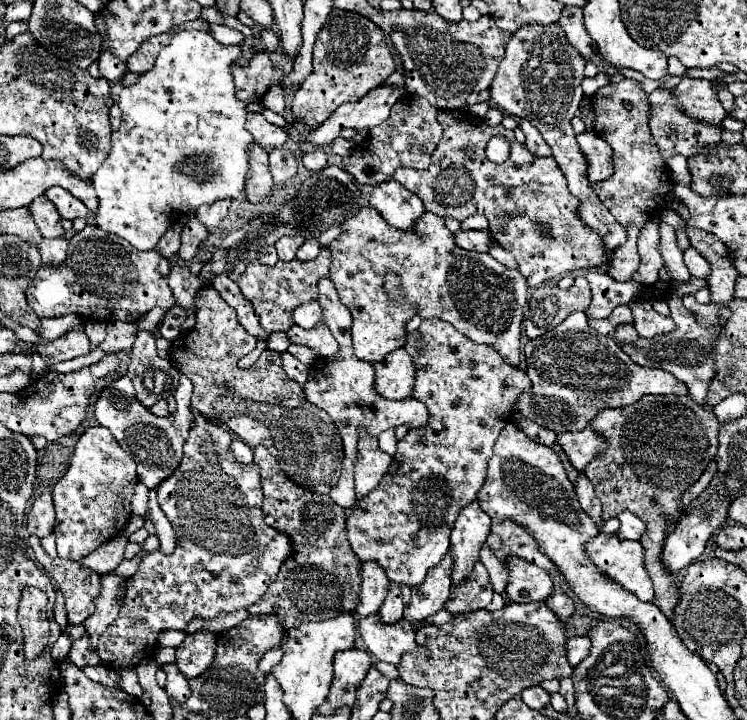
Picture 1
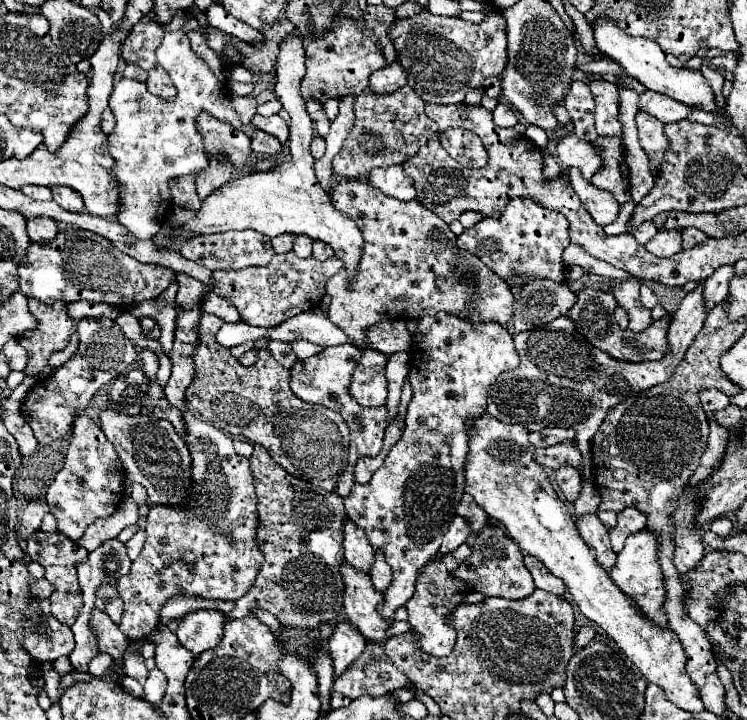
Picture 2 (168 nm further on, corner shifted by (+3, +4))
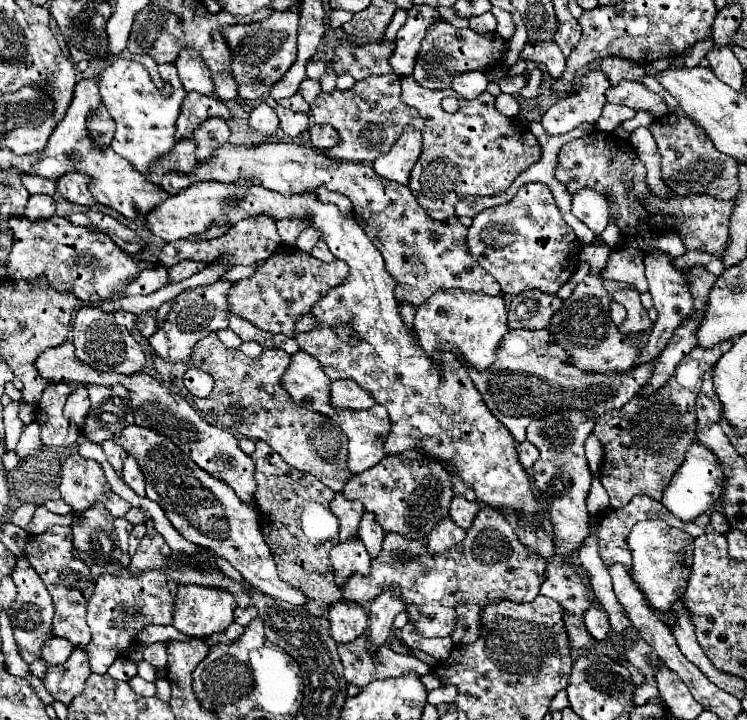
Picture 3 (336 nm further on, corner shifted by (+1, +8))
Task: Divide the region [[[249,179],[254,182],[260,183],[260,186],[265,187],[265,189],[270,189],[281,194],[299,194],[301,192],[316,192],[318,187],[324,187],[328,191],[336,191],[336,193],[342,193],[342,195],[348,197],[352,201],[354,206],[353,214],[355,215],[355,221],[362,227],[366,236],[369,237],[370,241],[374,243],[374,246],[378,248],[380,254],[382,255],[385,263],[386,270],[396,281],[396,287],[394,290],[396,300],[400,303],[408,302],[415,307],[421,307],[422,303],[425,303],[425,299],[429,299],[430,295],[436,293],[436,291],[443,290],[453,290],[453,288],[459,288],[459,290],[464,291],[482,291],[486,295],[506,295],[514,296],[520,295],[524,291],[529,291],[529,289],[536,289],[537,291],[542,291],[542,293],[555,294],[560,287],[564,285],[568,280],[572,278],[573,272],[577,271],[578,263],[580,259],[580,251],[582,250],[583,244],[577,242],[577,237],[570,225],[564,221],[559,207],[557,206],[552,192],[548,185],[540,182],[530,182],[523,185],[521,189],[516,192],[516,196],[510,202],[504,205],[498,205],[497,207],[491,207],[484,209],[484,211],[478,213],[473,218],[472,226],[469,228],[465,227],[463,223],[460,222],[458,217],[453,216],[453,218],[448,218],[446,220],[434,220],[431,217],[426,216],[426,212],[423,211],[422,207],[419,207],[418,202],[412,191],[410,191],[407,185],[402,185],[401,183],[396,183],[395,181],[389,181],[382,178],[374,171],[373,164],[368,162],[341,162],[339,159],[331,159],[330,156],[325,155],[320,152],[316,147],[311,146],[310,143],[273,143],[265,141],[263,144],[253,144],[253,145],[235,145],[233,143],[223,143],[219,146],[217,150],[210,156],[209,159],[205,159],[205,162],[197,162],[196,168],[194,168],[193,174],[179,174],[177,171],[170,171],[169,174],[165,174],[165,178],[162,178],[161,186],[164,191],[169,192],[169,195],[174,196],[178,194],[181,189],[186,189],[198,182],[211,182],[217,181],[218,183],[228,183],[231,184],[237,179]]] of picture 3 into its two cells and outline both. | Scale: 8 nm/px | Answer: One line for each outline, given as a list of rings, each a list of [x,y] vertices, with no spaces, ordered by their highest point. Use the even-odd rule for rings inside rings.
[[[223,143],[205,162],[197,162],[193,174],[170,171],[162,178],[161,186],[174,196],[194,183],[217,181],[231,184],[239,178],[253,180],[265,189],[281,194],[316,192],[318,187],[324,187],[348,197],[354,206],[356,223],[378,248],[386,270],[396,281],[394,293],[399,304],[408,302],[421,307],[436,291],[453,288],[482,291],[491,296],[504,295],[498,281],[472,258],[467,246],[468,228],[458,217],[434,220],[419,207],[407,185],[382,178],[374,171],[372,163],[331,159],[310,143]]]
[[[530,182],[510,202],[484,209],[468,228],[467,246],[472,258],[499,283],[506,296],[529,289],[555,294],[577,271],[583,244],[564,221],[548,185]]]

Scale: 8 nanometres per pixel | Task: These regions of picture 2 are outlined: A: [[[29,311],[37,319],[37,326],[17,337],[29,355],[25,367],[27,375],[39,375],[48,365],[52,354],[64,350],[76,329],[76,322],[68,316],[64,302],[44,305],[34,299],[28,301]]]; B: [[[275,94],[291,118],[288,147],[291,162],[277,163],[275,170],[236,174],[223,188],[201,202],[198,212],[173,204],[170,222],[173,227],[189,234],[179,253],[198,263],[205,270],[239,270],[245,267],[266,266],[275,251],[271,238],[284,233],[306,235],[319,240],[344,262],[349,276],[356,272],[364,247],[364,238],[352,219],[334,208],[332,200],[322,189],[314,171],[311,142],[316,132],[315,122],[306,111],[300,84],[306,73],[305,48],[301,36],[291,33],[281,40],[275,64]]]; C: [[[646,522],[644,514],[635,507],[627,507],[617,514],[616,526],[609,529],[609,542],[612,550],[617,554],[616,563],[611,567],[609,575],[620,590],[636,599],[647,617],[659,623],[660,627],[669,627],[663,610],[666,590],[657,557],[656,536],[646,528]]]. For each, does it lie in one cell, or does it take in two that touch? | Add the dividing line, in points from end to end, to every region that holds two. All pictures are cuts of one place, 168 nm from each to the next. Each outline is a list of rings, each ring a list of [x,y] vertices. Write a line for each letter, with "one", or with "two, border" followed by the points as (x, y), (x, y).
A: one
B: two, border (189, 235), (218, 233), (234, 229), (253, 229), (258, 234), (270, 238)
C: two, border (645, 528), (630, 534), (617, 554)

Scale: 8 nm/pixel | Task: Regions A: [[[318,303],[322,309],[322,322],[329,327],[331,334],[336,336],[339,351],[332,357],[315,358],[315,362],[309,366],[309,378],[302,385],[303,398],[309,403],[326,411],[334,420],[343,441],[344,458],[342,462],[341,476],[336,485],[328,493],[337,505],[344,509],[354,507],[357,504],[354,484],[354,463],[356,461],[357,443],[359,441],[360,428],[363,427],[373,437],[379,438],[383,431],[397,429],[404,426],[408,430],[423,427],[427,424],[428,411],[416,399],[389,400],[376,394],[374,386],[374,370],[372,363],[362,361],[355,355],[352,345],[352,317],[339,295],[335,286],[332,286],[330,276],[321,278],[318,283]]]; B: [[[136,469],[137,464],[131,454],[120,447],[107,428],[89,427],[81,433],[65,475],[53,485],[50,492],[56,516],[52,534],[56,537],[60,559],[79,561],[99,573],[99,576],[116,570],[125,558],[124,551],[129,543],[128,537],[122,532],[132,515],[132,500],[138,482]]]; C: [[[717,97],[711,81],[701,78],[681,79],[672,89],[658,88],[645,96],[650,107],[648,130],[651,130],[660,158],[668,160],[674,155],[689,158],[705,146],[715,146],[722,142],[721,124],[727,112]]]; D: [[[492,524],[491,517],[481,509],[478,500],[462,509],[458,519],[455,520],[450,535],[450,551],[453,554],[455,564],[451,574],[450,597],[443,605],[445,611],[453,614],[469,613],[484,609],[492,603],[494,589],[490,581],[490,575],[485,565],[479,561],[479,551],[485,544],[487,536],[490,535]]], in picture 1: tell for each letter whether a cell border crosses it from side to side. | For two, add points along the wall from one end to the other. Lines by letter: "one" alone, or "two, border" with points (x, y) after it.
A: one
B: two, border (122, 534), (109, 538), (79, 561)
C: two, border (671, 89), (671, 97), (675, 105), (690, 118), (699, 122), (720, 126)
D: two, border (478, 561), (474, 563), (466, 579), (460, 583), (452, 584)

